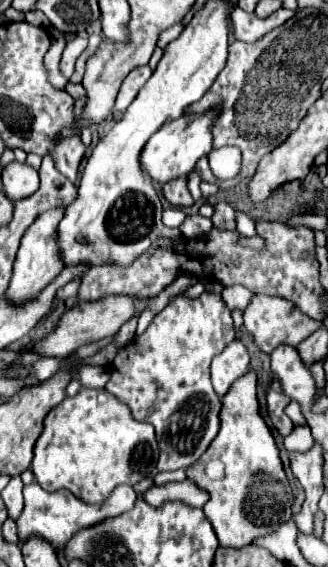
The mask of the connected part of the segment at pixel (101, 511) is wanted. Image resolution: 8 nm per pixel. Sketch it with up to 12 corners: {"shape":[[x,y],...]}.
{"shape":[[24,487],[20,543],[62,549],[78,531],[130,511],[132,487],[90,505],[70,491]]}

